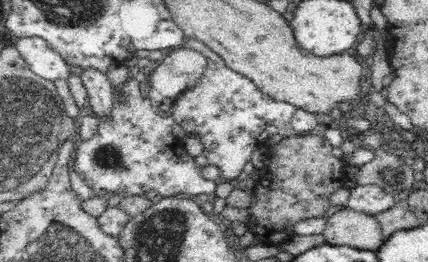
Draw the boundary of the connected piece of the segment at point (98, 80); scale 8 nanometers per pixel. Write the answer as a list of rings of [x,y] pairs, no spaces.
[[[85,70],[79,75],[88,92],[92,114],[101,120],[110,118],[115,104],[115,89],[110,80],[99,70]]]

